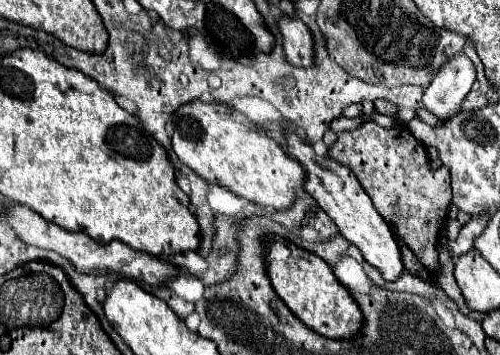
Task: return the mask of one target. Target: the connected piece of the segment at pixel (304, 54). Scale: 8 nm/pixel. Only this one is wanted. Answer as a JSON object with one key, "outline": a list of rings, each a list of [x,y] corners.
{"outline":[[[281,16],[277,28],[283,38],[285,60],[291,66],[311,66],[313,64],[313,38],[309,28],[291,16]]]}

